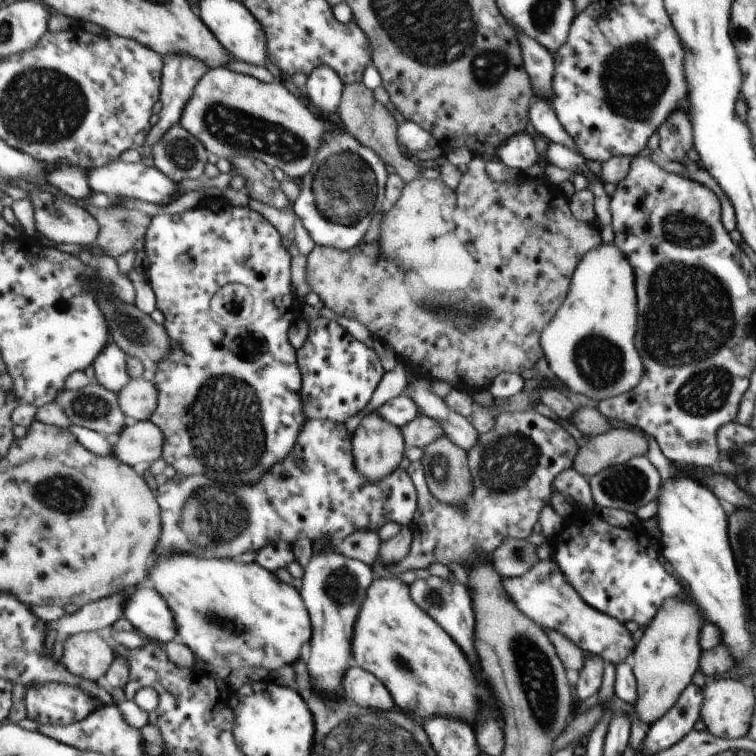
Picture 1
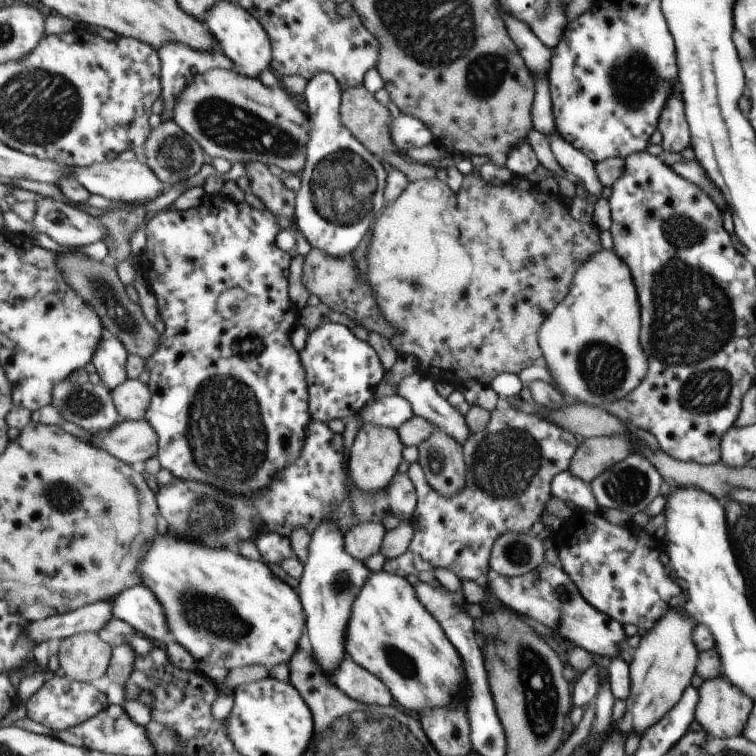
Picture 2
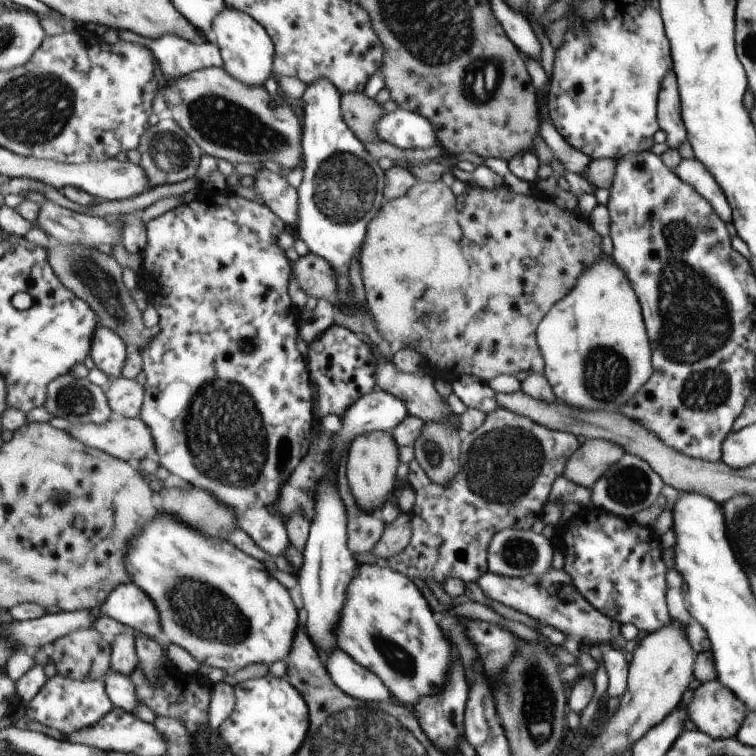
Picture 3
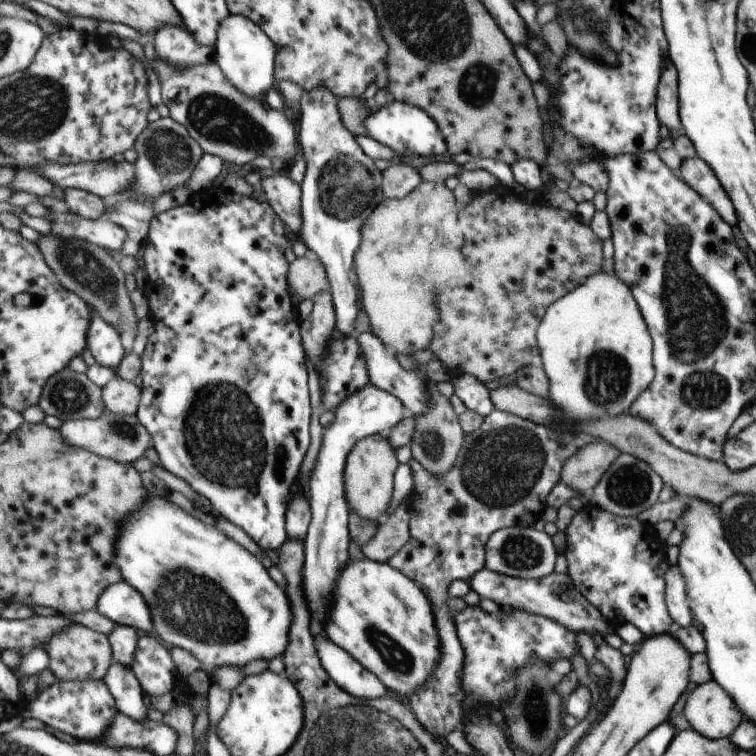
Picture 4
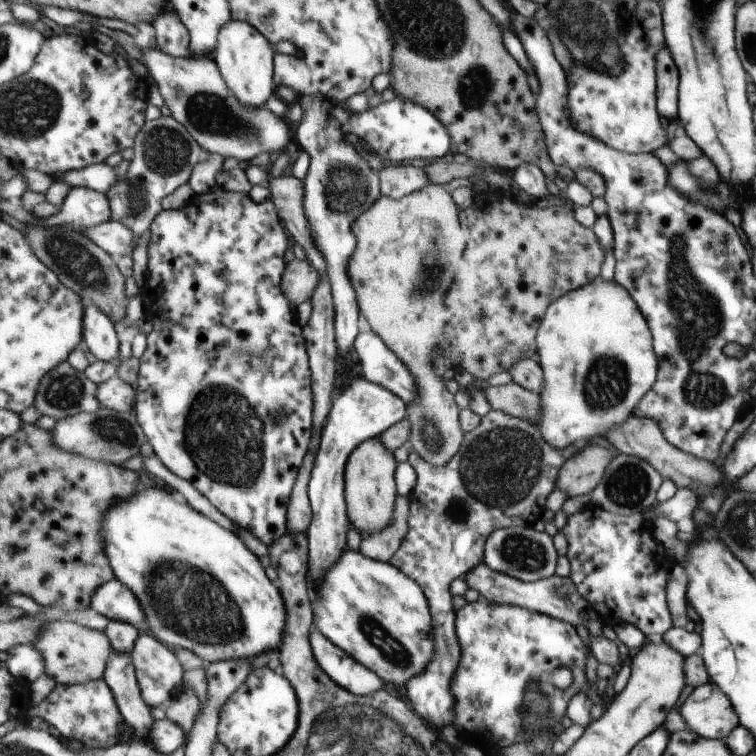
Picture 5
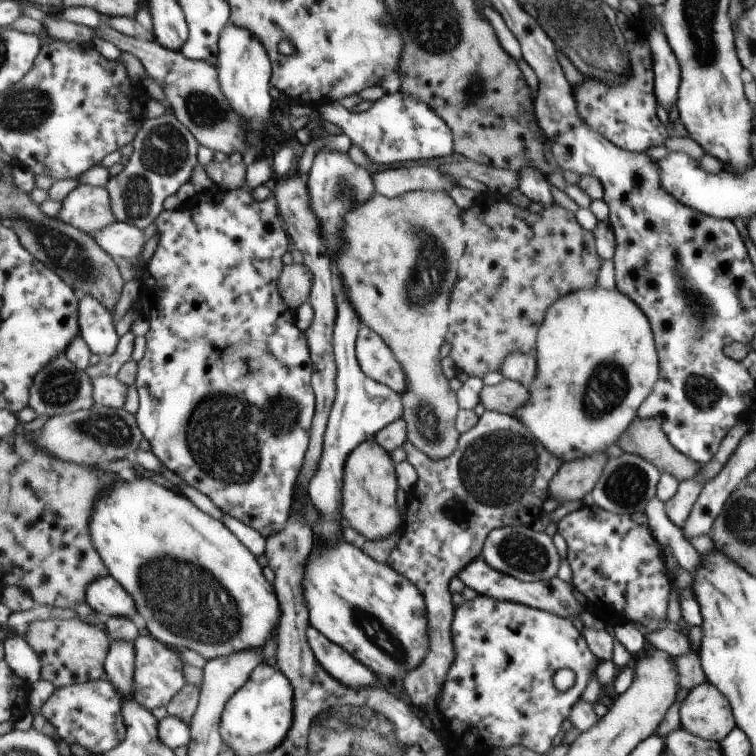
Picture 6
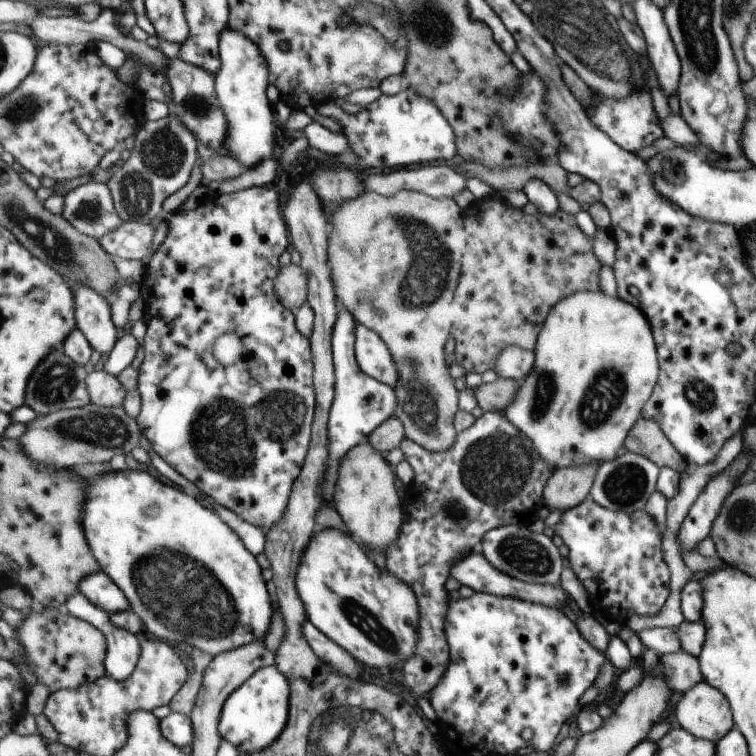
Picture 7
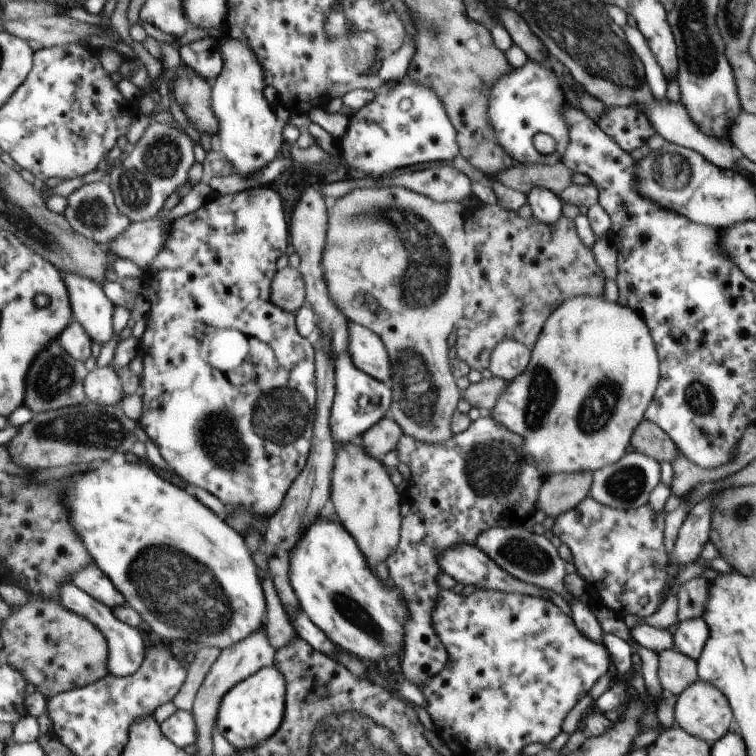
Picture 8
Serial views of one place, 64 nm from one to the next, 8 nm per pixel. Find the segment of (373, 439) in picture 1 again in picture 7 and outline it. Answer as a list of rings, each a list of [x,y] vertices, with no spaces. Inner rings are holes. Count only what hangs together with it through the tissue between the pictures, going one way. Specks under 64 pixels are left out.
[[[366,439],[363,443],[358,444],[343,459],[341,464],[341,472],[338,475],[337,490],[334,491],[334,506],[340,518],[346,524],[346,528],[350,530],[352,537],[366,550],[388,550],[392,546],[392,542],[396,542],[398,534],[400,534],[400,526],[404,526],[402,522],[402,508],[400,504],[400,496],[396,492],[396,484],[394,484],[394,474],[390,470],[390,466],[386,464],[386,456],[382,455],[373,447]]]

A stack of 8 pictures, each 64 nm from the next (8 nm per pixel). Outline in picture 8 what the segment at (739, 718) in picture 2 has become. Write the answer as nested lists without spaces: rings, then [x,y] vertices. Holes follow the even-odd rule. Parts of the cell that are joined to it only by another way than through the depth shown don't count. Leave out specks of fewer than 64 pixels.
[[[698,681],[690,684],[682,694],[676,698],[675,725],[685,729],[692,736],[709,742],[710,746],[724,738],[726,734],[735,728],[733,722],[733,709],[725,693],[715,685]]]

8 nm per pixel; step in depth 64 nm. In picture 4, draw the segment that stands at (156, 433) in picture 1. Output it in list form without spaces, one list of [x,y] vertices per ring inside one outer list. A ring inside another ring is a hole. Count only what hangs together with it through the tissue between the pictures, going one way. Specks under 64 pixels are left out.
[[[110,409],[98,420],[75,420],[65,422],[61,428],[62,436],[68,440],[68,444],[86,448],[90,452],[96,452],[106,458],[122,461],[124,464],[136,462],[139,458],[145,456],[153,444],[150,430],[142,424],[142,420],[137,415],[123,415],[112,412]]]

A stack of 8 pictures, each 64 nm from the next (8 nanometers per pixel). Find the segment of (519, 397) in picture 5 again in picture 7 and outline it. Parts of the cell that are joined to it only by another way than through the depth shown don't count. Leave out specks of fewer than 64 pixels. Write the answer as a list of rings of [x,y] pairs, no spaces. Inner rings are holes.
[[[503,378],[492,383],[482,383],[474,390],[477,405],[485,412],[498,411],[501,413],[516,398],[520,383],[514,379]]]

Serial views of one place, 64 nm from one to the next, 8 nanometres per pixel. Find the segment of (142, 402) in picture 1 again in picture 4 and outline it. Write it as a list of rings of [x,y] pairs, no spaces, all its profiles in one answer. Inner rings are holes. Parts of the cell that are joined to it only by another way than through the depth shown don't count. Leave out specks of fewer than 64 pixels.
[[[122,376],[113,377],[106,386],[105,400],[112,412],[123,415],[136,415],[142,404],[142,387]]]

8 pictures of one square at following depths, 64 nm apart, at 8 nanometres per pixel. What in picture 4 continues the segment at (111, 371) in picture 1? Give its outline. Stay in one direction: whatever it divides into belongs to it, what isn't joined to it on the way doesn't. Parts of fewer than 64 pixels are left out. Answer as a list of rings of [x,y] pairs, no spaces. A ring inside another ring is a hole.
[[[97,313],[93,315],[93,320],[89,350],[98,364],[118,371],[128,354],[120,336],[121,332]]]

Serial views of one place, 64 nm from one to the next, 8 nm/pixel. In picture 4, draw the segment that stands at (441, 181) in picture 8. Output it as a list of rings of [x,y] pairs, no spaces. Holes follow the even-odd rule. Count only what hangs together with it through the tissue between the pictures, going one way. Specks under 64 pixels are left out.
[[[392,163],[381,174],[382,190],[386,199],[404,198],[423,181],[415,168],[403,163]]]

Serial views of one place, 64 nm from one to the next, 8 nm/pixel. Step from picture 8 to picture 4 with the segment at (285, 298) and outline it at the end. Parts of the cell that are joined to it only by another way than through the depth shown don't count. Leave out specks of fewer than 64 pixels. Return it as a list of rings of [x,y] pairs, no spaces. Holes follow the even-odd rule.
[[[309,253],[303,257],[297,256],[291,264],[288,280],[290,292],[294,292],[294,296],[303,301],[313,299],[321,292],[330,292],[332,285],[320,258]]]

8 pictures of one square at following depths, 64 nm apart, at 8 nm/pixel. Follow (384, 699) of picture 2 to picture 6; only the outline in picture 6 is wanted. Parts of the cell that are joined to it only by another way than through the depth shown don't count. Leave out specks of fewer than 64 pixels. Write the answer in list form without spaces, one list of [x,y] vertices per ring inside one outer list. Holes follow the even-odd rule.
[[[312,624],[308,630],[308,640],[322,666],[330,670],[330,672],[334,672],[334,676],[338,676],[337,679],[342,684],[349,685],[354,690],[360,690],[360,688],[366,688],[366,686],[374,686],[377,680],[375,673],[372,674],[369,668],[354,660],[346,650],[342,650],[336,644],[332,644]]]

